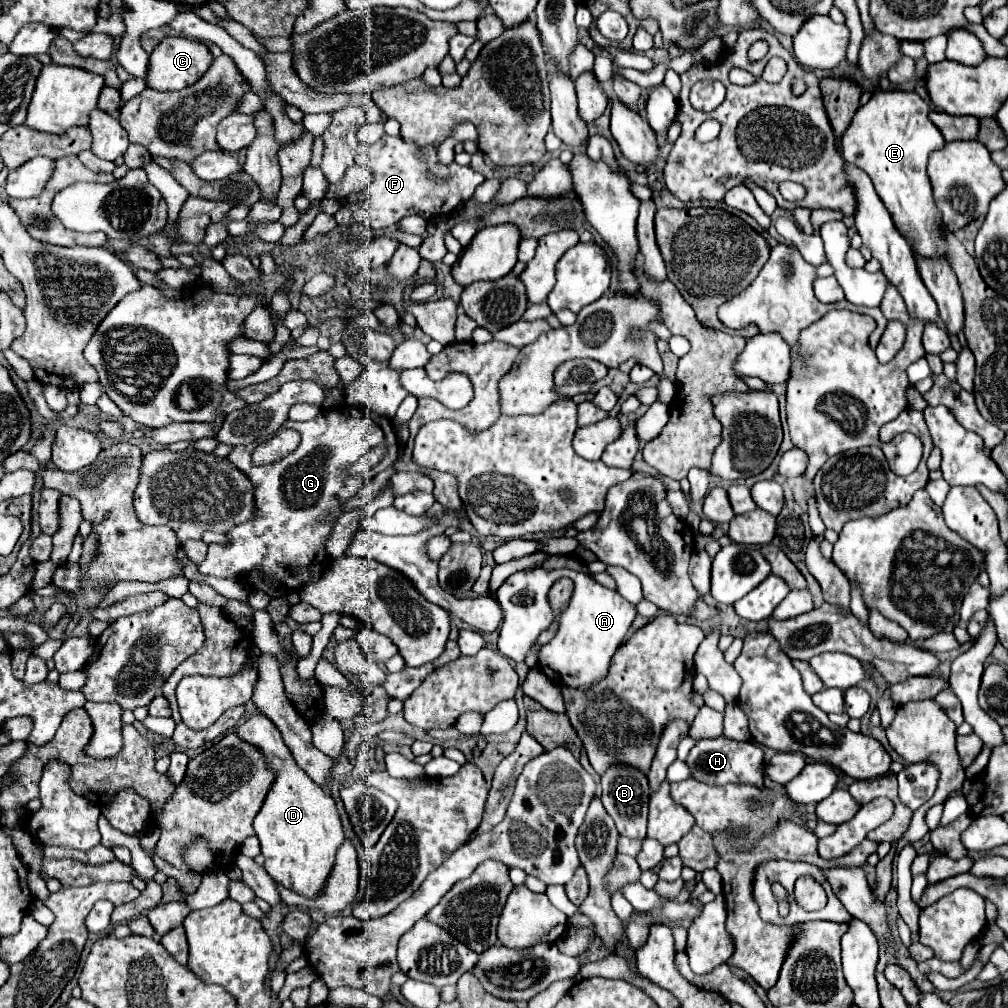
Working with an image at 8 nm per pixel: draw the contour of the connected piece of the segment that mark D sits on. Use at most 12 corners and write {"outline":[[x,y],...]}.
{"outline":[[264,714],[236,734],[274,782],[254,818],[264,870],[318,896],[344,830]]}

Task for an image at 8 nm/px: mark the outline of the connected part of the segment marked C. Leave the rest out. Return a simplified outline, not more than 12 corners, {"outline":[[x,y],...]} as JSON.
{"outline":[[164,38],[146,86],[180,90],[212,64],[204,42]]}

